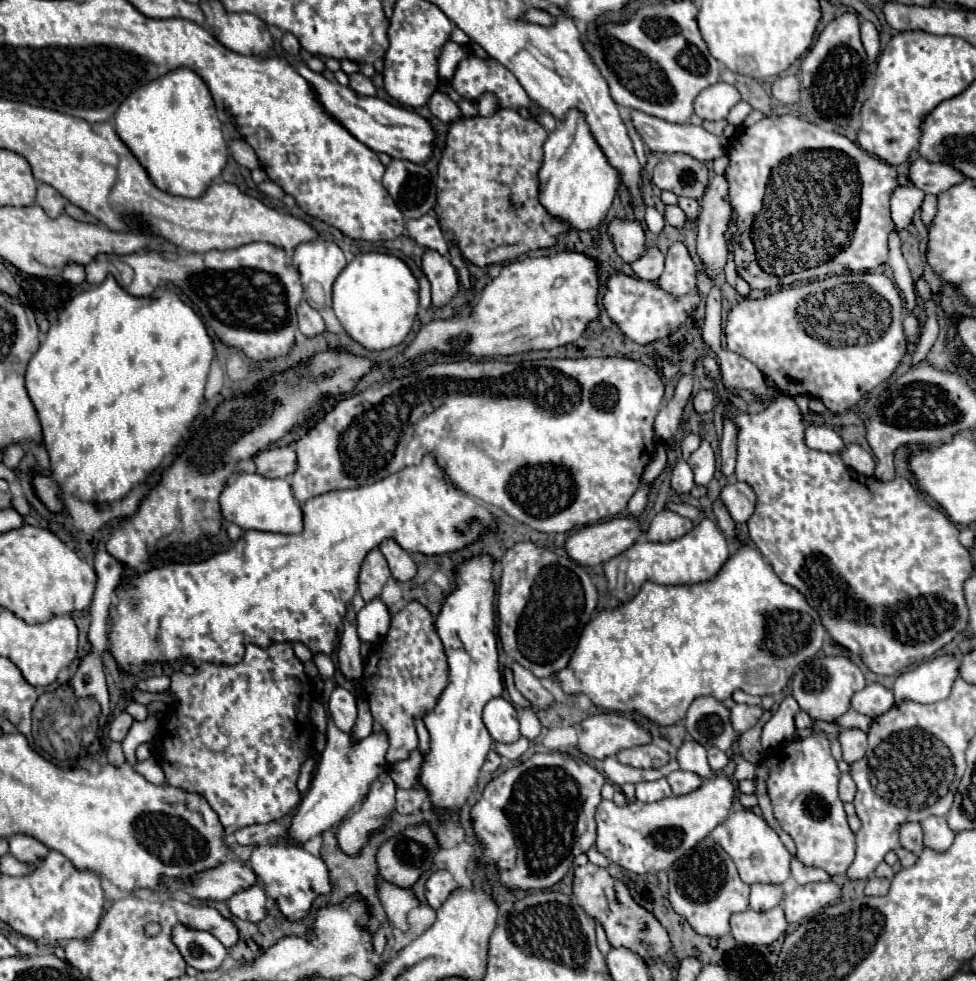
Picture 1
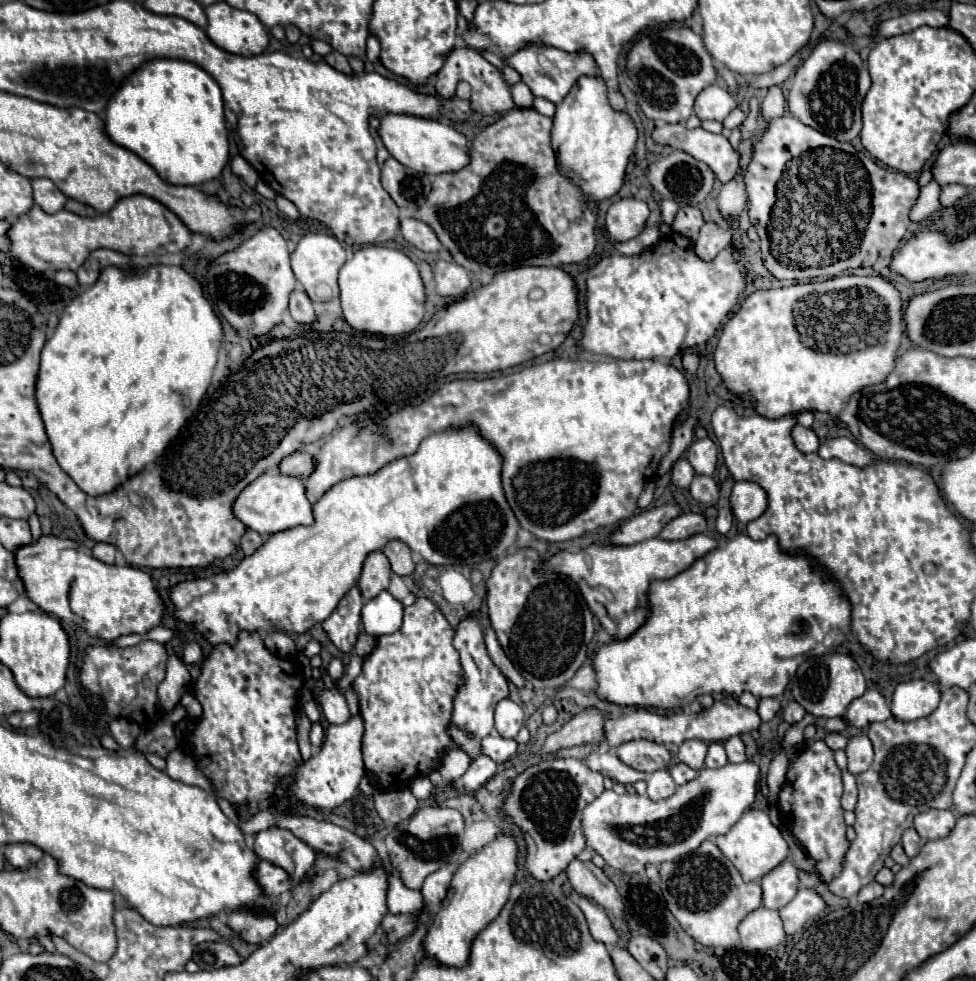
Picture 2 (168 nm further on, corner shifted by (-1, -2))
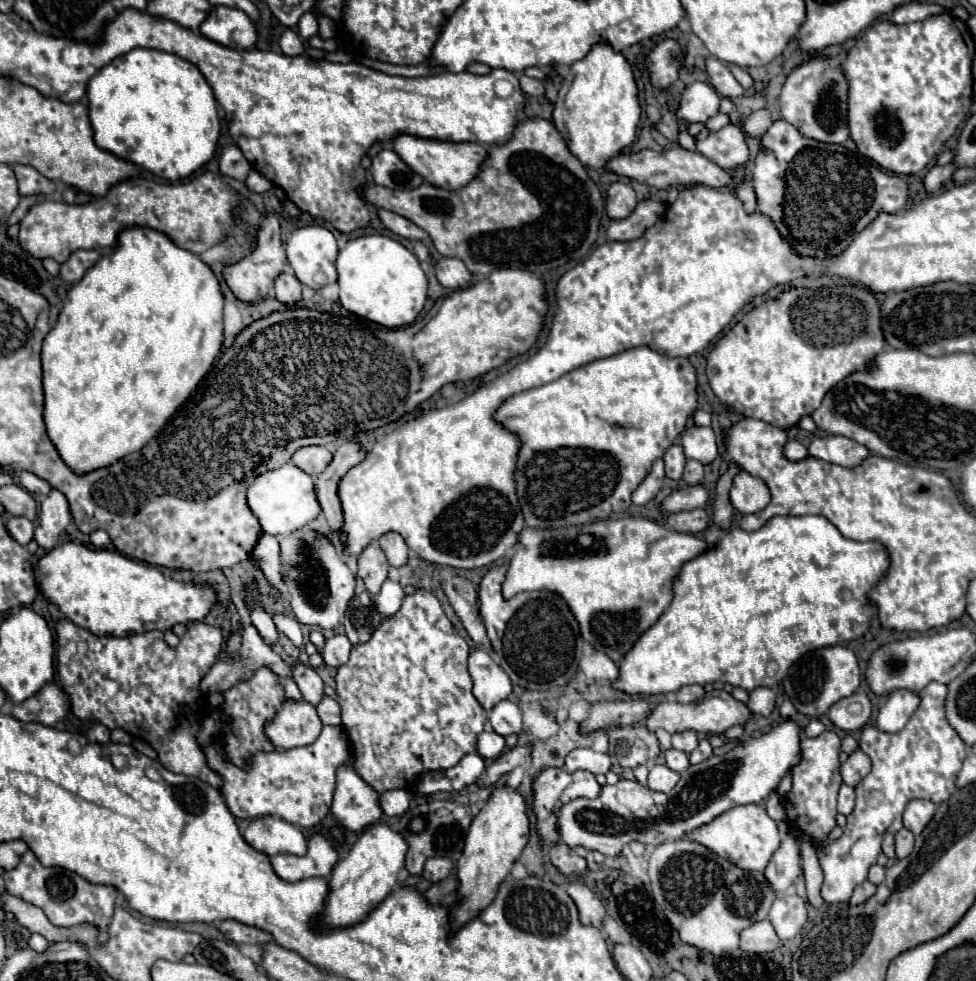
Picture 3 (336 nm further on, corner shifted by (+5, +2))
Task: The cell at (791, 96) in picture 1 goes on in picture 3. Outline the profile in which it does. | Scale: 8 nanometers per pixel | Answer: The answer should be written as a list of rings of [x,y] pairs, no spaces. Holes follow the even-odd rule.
[[[758,109],[748,117],[744,117],[742,121],[742,129],[748,137],[762,137],[770,125],[772,125],[772,117],[768,109]]]

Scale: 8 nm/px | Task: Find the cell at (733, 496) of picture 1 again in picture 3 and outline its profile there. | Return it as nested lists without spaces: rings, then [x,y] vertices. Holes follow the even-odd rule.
[[[740,471],[734,477],[732,489],[730,489],[730,503],[742,515],[762,511],[768,505],[768,501],[770,501],[770,493],[762,479],[752,477],[746,471]]]

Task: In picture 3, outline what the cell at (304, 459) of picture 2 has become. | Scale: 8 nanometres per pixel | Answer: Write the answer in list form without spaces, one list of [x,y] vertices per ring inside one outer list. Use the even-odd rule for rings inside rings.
[[[302,447],[292,455],[292,463],[304,473],[316,477],[330,463],[332,453],[326,447]]]

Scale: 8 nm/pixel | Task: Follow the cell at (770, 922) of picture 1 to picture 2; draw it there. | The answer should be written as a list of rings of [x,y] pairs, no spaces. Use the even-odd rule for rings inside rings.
[[[764,907],[750,913],[740,923],[738,931],[742,939],[742,949],[746,951],[768,951],[778,947],[786,939],[778,911]]]

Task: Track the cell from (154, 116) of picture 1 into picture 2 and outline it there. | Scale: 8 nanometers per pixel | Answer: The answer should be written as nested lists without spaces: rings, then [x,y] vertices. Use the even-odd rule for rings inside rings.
[[[150,59],[142,63],[134,73],[130,73],[124,85],[106,105],[104,131],[116,145],[136,153],[158,171],[162,181],[172,185],[206,183],[218,177],[228,161],[228,133],[222,91],[204,69],[182,59]]]

